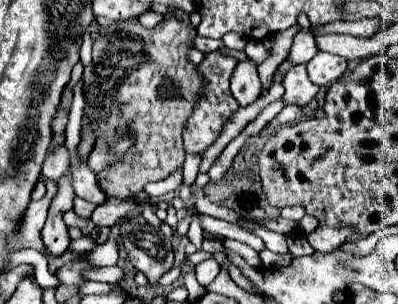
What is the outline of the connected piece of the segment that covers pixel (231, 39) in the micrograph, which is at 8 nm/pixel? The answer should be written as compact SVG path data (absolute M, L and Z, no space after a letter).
M235 32L225 34L221 40L225 42L225 46L227 46L227 48L241 48L241 50L243 50L243 48L245 48L245 44L247 44L247 38L243 38L243 36L235 34Z

